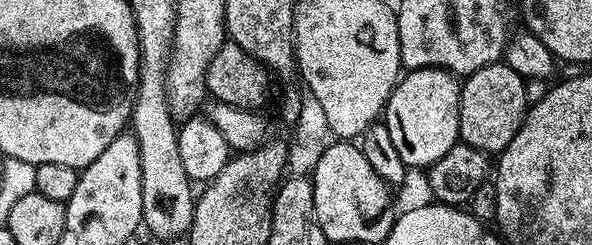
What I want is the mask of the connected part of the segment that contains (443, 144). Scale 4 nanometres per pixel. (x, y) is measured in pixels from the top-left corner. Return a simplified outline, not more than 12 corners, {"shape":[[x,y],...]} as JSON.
{"shape":[[407,70],[385,107],[393,148],[430,168],[460,141],[461,82]]}

